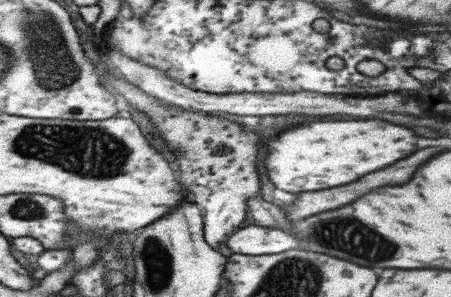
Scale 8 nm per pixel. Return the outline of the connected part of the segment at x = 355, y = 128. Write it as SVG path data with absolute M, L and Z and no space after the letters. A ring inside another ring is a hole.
M381 120L307 122L267 140L265 170L275 188L297 194L349 184L417 150L417 134Z

